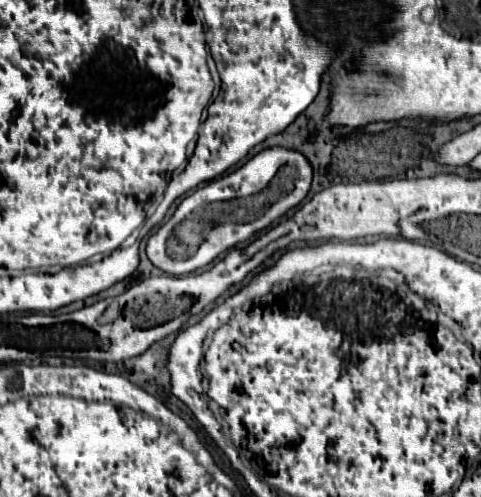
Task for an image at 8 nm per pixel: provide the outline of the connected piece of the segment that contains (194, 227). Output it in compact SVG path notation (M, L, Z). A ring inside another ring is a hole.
M285 147L259 151L237 171L215 179L185 197L171 219L149 237L147 257L157 269L169 275L187 275L201 269L299 205L311 189L311 179L311 163L301 151ZM207 205L213 205L215 209L205 209Z

